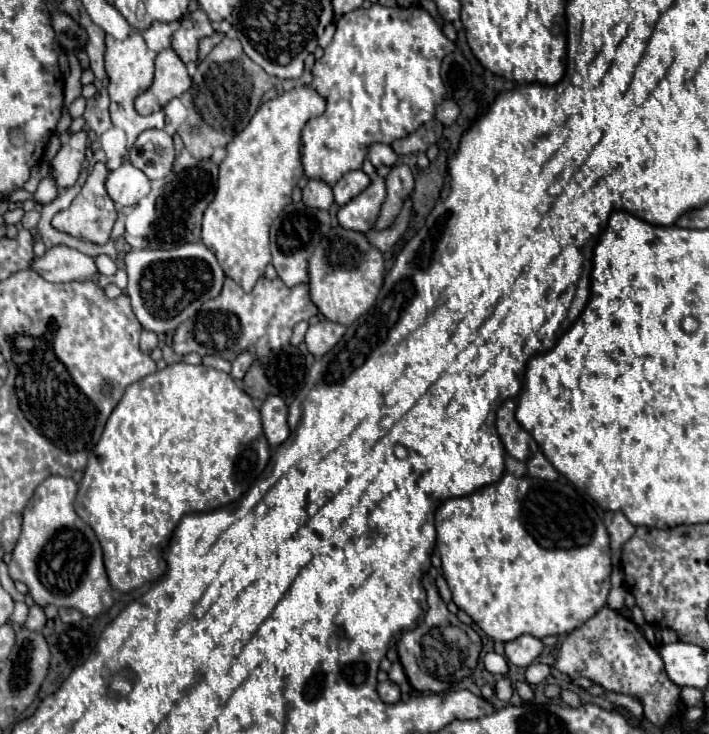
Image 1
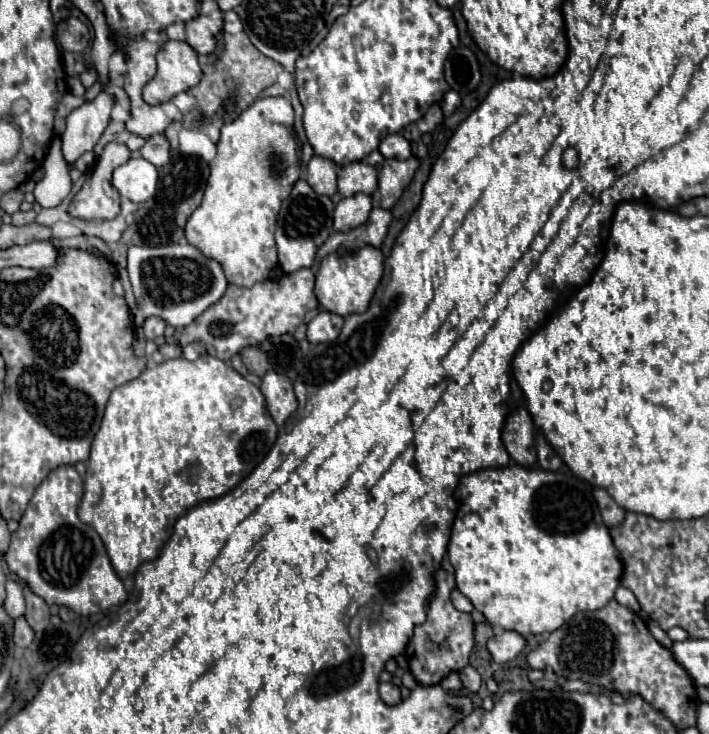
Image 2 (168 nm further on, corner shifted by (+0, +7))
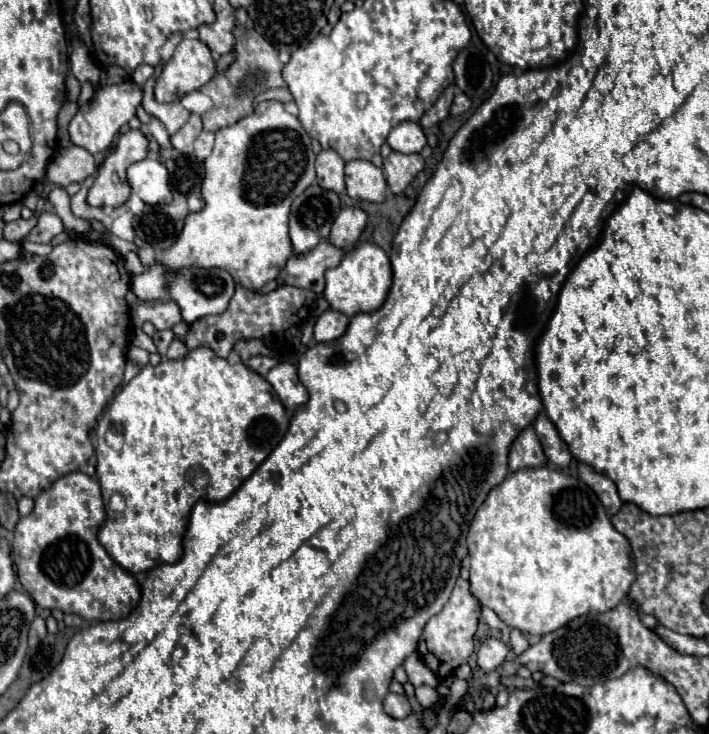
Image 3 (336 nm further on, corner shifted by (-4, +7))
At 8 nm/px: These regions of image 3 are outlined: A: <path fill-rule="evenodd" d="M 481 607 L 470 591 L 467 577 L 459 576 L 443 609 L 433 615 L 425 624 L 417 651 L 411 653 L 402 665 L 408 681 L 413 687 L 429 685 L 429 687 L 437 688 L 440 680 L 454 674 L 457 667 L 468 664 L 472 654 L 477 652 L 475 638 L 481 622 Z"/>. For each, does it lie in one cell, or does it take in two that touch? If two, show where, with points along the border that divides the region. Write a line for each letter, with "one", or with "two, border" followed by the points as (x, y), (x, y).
A: two, border (417, 651), (417, 654), (426, 666), (440, 679)

